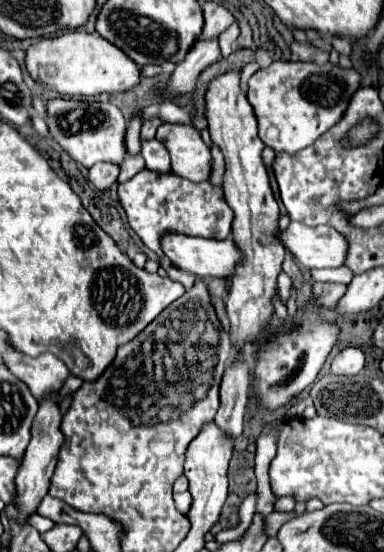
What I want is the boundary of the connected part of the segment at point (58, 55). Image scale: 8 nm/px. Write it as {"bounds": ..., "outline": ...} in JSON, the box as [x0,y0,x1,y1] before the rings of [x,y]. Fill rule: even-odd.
{"bounds":[26,32,140,98],"outline":[[[66,32],[58,38],[44,38],[32,44],[26,50],[26,70],[34,82],[70,98],[130,90],[140,80],[140,68],[120,48],[98,34],[86,32]]]}

